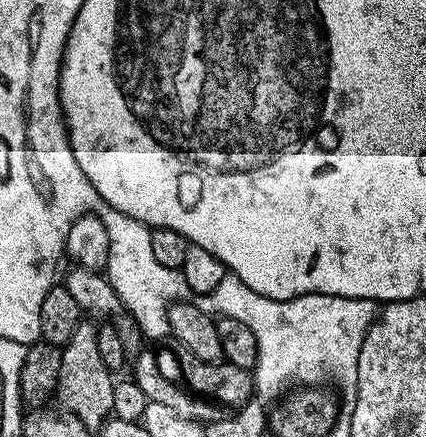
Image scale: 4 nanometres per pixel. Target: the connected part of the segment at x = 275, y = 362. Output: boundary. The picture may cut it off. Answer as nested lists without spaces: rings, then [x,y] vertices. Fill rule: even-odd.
[[[226,273],[211,293],[200,296],[199,303],[207,314],[243,321],[255,333],[259,357],[252,372],[253,385],[256,394],[266,401],[280,400],[281,390],[292,383],[306,383],[309,389],[320,388],[323,385],[320,383],[334,383],[352,392],[357,385],[359,349],[363,349],[369,326],[379,314],[378,304],[372,299],[334,295],[268,299],[255,293],[255,289],[247,289],[232,273]]]

